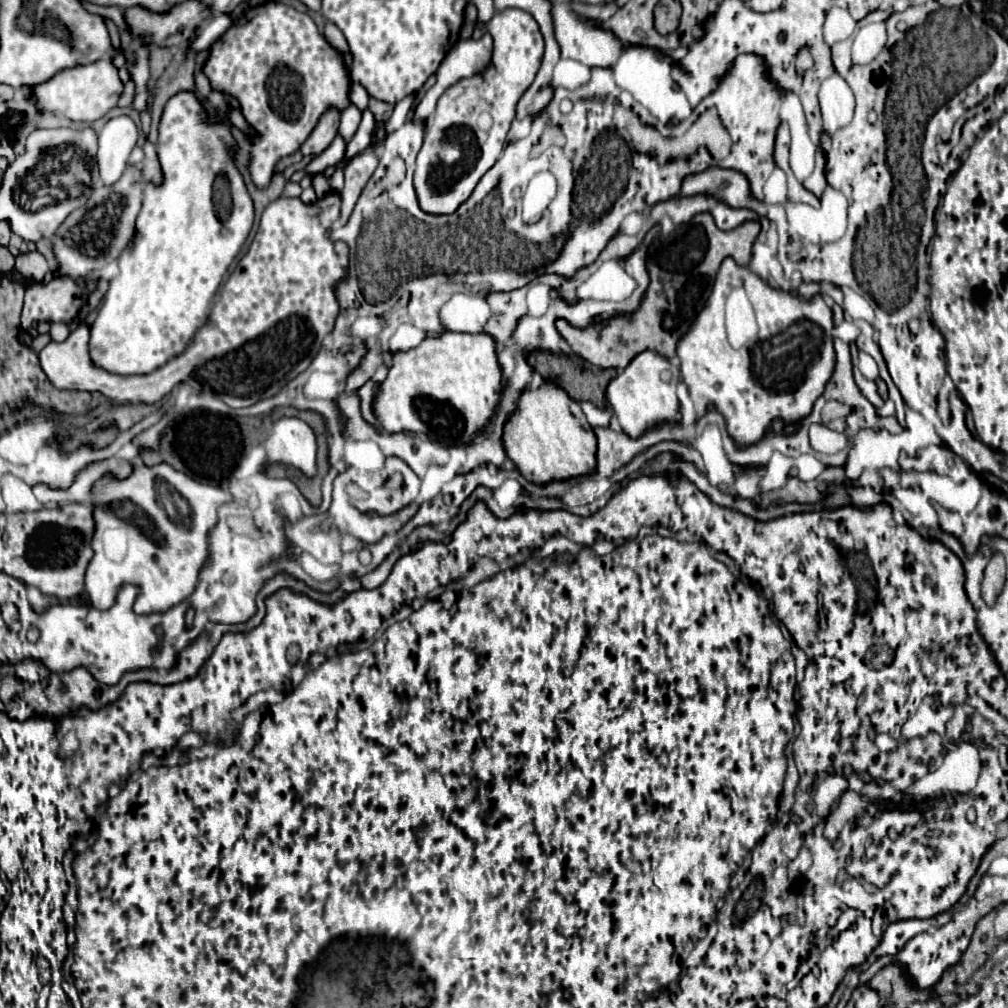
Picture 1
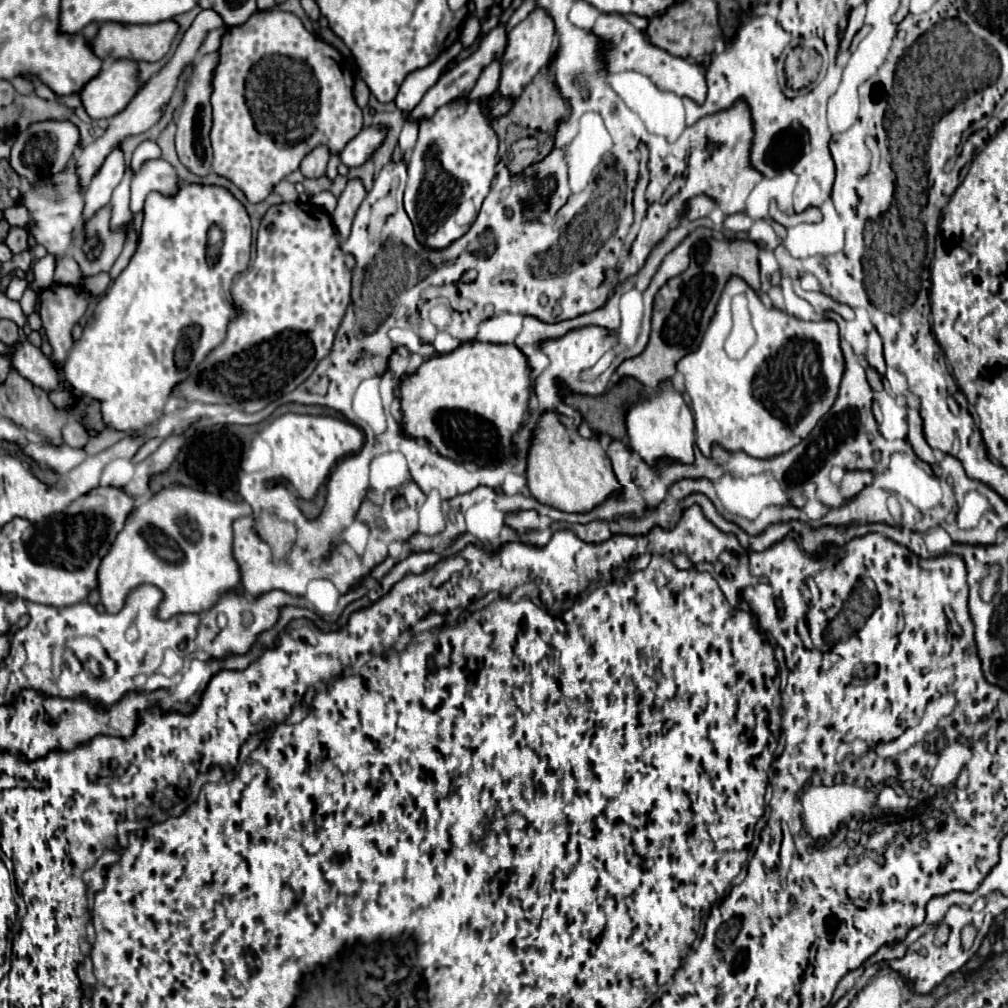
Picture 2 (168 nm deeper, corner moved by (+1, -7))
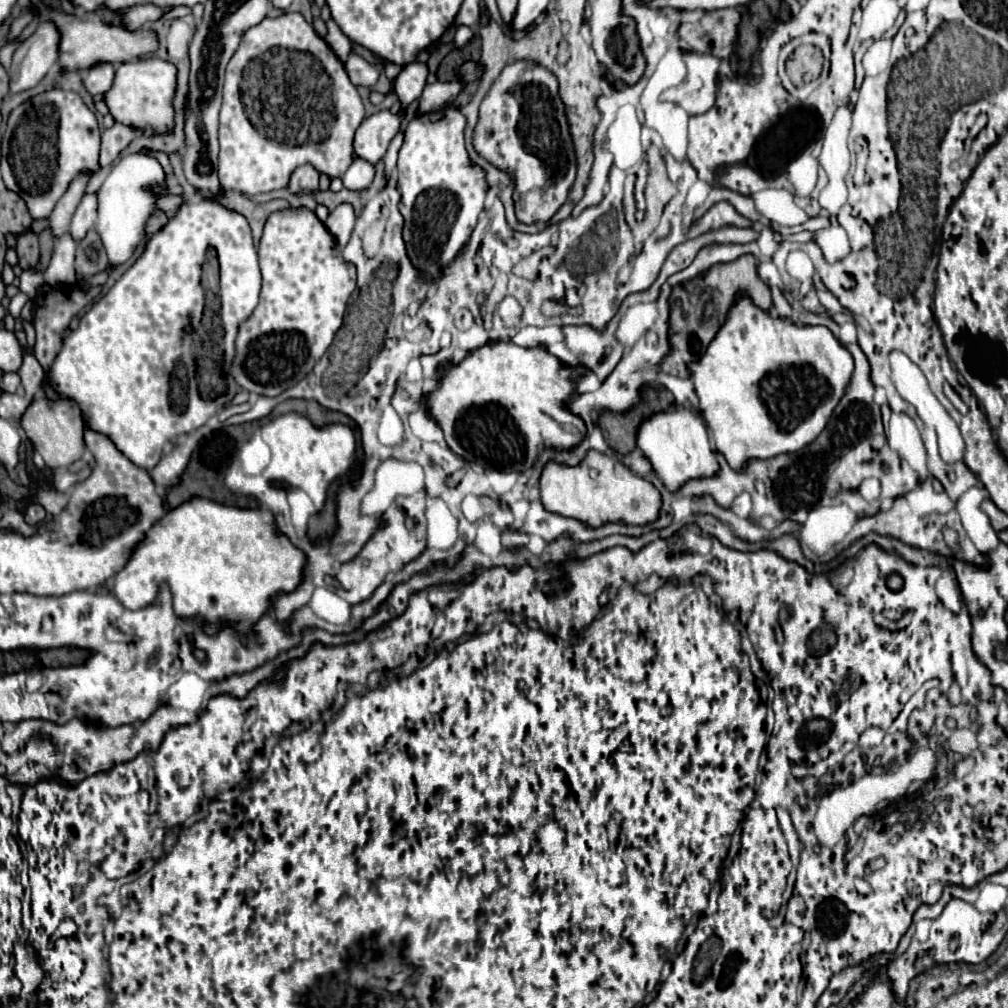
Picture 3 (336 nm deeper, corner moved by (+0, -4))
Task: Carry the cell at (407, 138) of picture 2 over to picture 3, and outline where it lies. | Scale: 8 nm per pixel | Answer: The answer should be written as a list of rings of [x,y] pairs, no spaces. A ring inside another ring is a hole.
[[[397,133],[395,139],[389,143],[389,149],[387,149],[387,155],[385,155],[385,175],[387,179],[393,177],[395,173],[395,179],[397,179],[397,155],[399,155],[399,147],[403,145],[403,133]]]

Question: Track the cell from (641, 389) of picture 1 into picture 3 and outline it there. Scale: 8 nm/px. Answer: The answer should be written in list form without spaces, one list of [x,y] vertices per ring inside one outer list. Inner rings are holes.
[[[675,405],[667,411],[651,415],[651,419],[647,419],[643,427],[639,427],[637,447],[651,461],[653,471],[669,491],[675,491],[679,485],[695,477],[711,477],[719,469],[715,453],[709,445],[705,423],[683,405]]]

